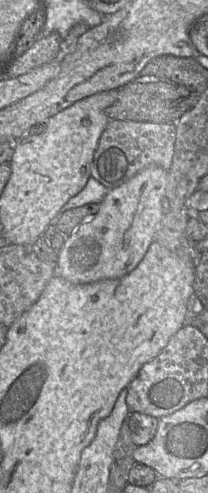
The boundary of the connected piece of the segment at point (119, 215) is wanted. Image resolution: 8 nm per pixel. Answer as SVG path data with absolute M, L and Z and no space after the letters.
M149 166L129 181L109 190L99 203L97 214L82 222L66 237L59 251L55 275L73 284L119 279L132 272L154 241L162 219L162 200L168 183L168 171Z

